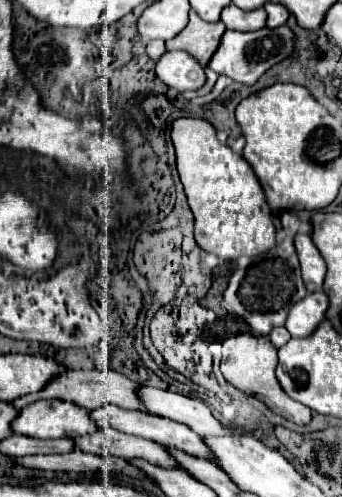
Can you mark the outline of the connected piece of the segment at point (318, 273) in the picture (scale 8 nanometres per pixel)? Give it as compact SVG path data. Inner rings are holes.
M297 234L295 236L295 248L299 254L301 274L303 274L303 282L305 282L307 290L309 292L321 290L321 284L325 278L325 262L321 260L317 246L313 244L313 240L307 234Z

